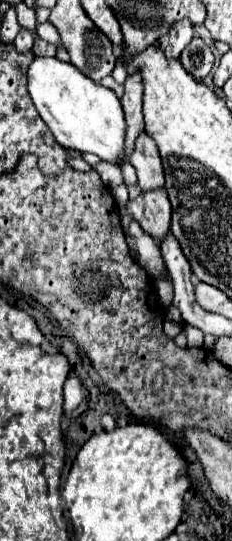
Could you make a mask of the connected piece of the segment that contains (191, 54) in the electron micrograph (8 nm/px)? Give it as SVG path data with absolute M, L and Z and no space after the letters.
M193 37L191 43L183 49L181 53L181 65L187 73L191 73L197 81L203 79L205 75L209 75L211 67L213 67L213 53L211 49L203 43L201 37Z

